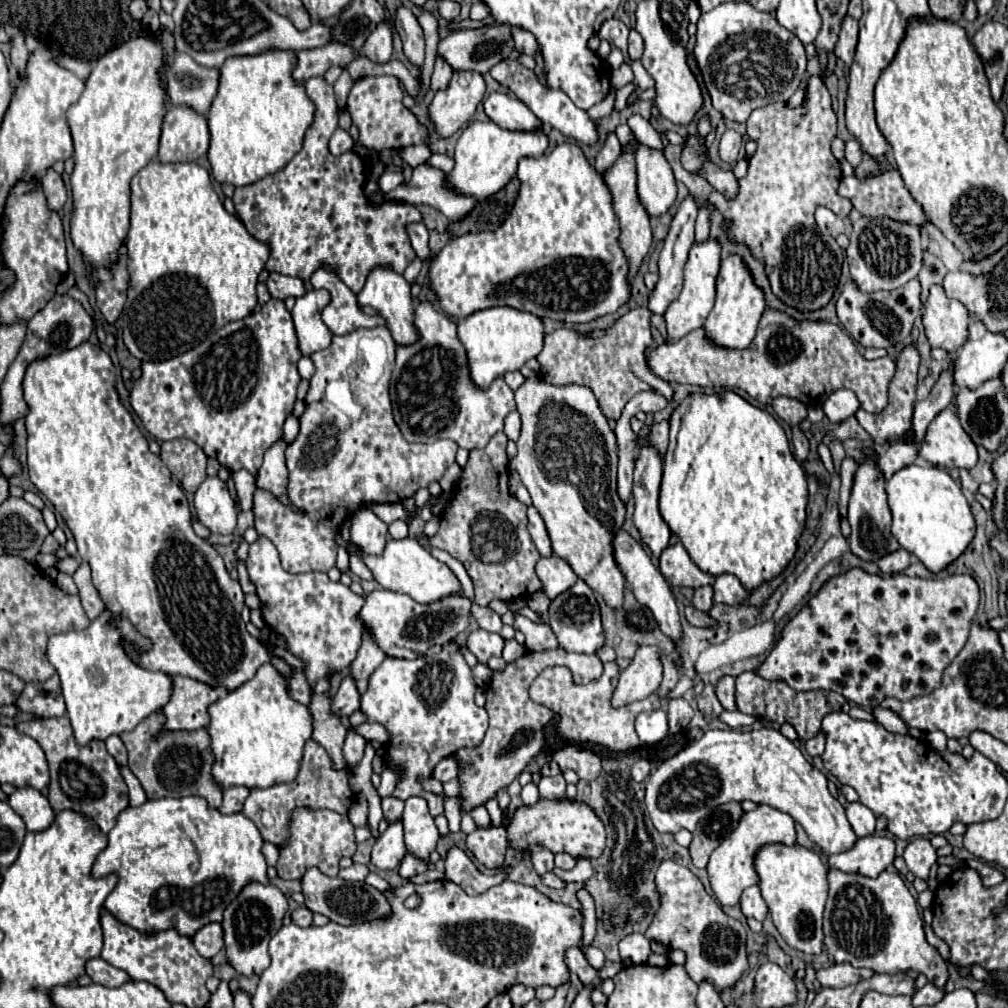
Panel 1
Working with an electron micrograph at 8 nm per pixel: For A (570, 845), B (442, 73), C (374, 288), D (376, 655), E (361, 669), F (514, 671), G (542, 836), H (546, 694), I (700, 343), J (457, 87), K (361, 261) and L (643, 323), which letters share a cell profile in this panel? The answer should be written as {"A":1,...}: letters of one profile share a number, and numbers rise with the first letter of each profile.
{"A":1,"B":2,"C":3,"D":4,"E":4,"F":5,"G":1,"H":6,"I":7,"J":8,"K":9,"L":10}

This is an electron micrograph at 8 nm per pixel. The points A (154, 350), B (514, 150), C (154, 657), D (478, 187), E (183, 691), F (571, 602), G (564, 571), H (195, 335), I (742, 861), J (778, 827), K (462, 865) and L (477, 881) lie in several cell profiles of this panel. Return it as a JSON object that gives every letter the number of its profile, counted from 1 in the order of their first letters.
{"A":1,"B":2,"C":3,"D":2,"E":4,"F":5,"G":6,"H":1,"I":7,"J":7,"K":8,"L":8}

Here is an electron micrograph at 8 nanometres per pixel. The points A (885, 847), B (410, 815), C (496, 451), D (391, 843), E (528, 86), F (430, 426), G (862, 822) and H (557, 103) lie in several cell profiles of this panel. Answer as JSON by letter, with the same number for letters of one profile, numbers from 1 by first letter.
{"A":1,"B":2,"C":3,"D":4,"E":5,"F":6,"G":7,"H":5}

